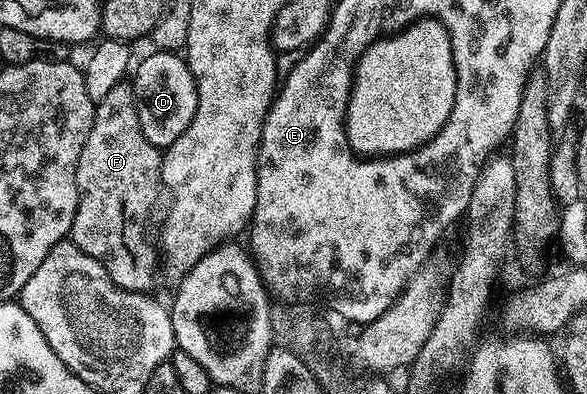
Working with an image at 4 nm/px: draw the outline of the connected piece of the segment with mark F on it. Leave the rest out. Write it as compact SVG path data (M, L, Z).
M123 81L112 85L111 91L95 106L88 141L84 141L84 149L80 149L80 161L76 165L78 204L68 239L84 253L100 253L100 249L84 248L100 239L102 201L114 201L116 195L116 201L122 201L120 237L130 257L96 257L96 261L100 261L114 283L126 291L146 293L154 283L154 251L146 240L145 225L150 208L158 199L158 191L160 195L163 190L162 157L163 152L152 145L152 141L144 137L144 129L140 129L133 82Z

